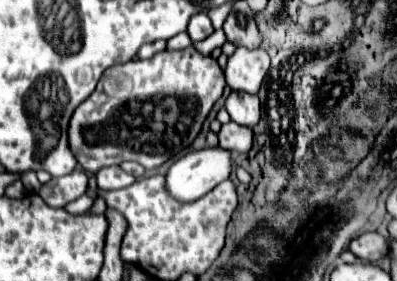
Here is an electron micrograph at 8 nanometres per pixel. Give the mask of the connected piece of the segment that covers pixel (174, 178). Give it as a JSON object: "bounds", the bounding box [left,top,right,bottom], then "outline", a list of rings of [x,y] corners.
{"bounds":[166,148,232,202],"outline":[[[202,148],[184,154],[166,174],[170,194],[180,202],[194,202],[224,182],[232,172],[232,154],[224,148]]]}

